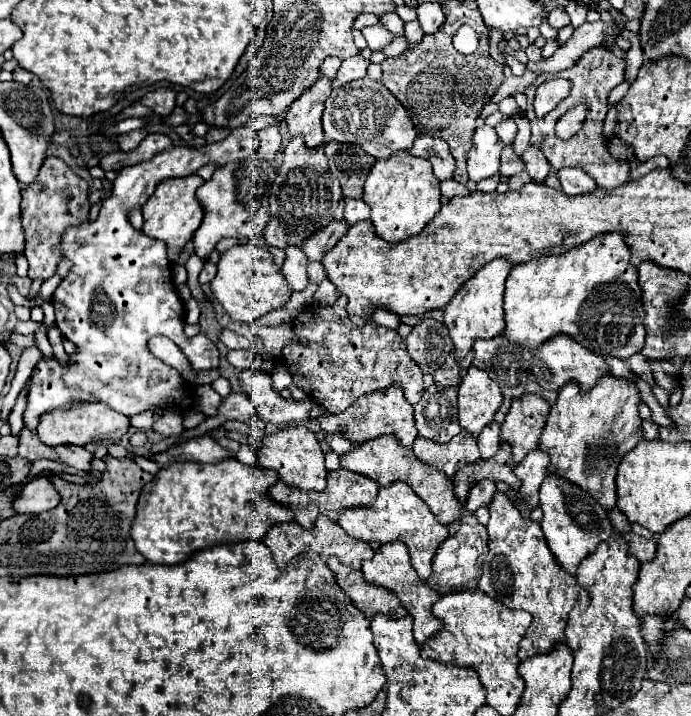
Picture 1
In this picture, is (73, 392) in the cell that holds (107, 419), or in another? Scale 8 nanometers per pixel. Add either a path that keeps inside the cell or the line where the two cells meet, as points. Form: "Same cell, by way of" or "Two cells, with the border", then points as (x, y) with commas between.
Two cells, with the border (37, 432), (43, 414), (54, 412), (55, 410), (66, 410), (71, 404), (83, 402), (101, 401), (110, 409), (129, 418)

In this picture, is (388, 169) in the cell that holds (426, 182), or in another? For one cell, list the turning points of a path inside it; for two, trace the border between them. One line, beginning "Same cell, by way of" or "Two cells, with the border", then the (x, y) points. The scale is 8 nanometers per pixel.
Same cell, by way of (409, 173)

